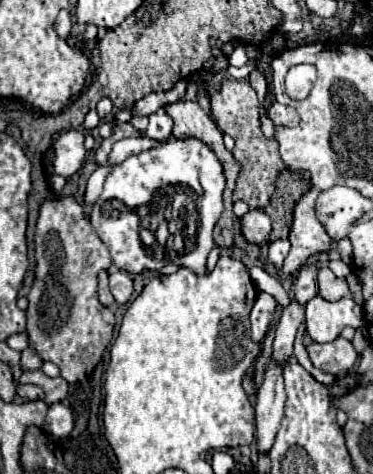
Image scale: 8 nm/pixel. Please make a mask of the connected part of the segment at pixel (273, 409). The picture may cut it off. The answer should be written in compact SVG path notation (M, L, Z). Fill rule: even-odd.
M270 358L262 386L256 394L256 438L258 438L258 452L268 452L274 444L274 436L278 432L280 420L284 416L284 402L286 402L286 390L284 390L284 378L282 378L282 366Z

